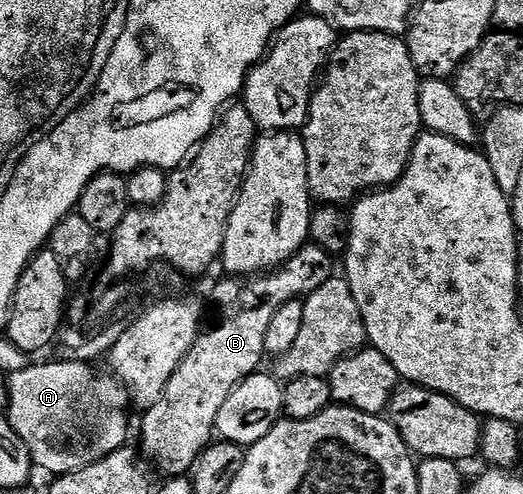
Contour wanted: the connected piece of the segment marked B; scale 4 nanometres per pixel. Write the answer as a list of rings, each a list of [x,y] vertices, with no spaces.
[[[306,244],[294,258],[288,258],[280,268],[252,276],[225,276],[222,277],[222,282],[214,284],[213,302],[221,309],[217,323],[210,330],[208,327],[198,334],[191,352],[181,361],[179,368],[175,368],[163,396],[159,396],[157,403],[144,411],[145,419],[141,422],[140,453],[146,459],[149,457],[165,476],[185,476],[192,471],[198,456],[214,441],[217,413],[219,408],[223,408],[223,404],[227,404],[227,396],[235,392],[240,382],[258,373],[260,366],[257,365],[265,354],[265,333],[267,324],[271,324],[271,316],[275,316],[275,312],[283,308],[283,304],[304,299],[314,294],[323,284],[327,284],[327,280],[335,274],[333,262],[334,259],[326,250]]]

